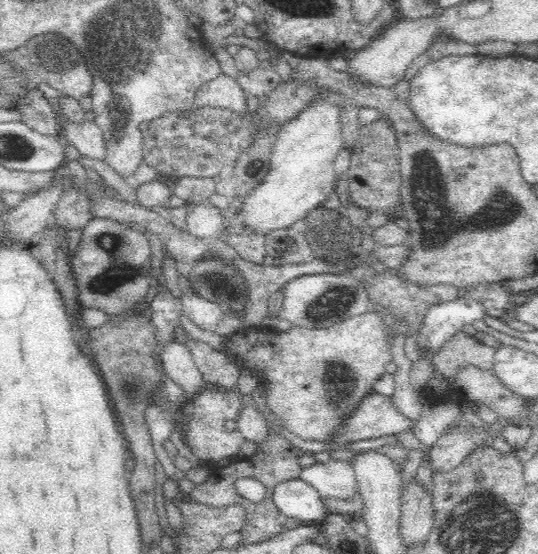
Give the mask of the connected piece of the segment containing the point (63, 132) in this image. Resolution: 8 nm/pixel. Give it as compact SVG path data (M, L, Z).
M58 118L60 124L60 136L64 144L70 140L82 156L104 160L108 156L106 144L104 144L104 132L96 122L82 122L82 124L72 124L66 118Z

